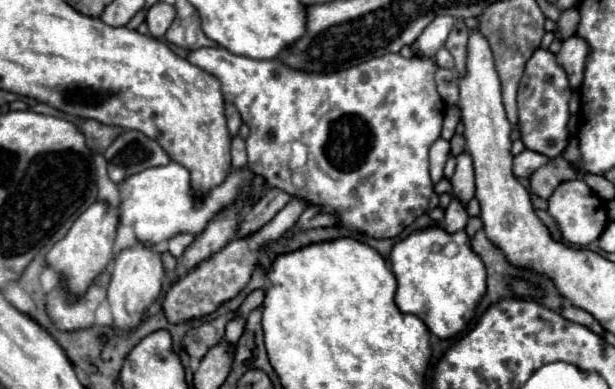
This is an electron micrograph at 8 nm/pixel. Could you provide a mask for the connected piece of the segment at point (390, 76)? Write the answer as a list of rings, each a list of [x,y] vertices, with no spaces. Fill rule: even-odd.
[[[221,46],[191,50],[187,54],[187,60],[193,66],[205,70],[207,74],[211,74],[219,80],[225,102],[231,102],[239,110],[243,122],[251,128],[251,134],[247,138],[247,154],[249,154],[249,166],[247,168],[253,174],[265,176],[269,186],[283,188],[285,192],[291,192],[293,196],[305,200],[307,204],[319,204],[319,206],[325,208],[325,212],[339,214],[341,224],[351,226],[359,232],[365,232],[373,238],[395,238],[417,216],[421,216],[427,210],[429,198],[433,194],[433,182],[429,178],[429,148],[441,136],[441,124],[443,124],[443,114],[445,114],[445,102],[441,100],[441,96],[437,92],[437,86],[435,86],[435,78],[433,78],[433,72],[435,72],[433,60],[429,60],[429,58],[403,58],[401,54],[387,54],[387,56],[363,62],[355,68],[339,70],[339,72],[333,72],[333,74],[299,72],[299,70],[291,70],[291,68],[279,64],[277,60],[251,60],[251,58],[245,58],[245,56],[235,56],[235,54],[231,54],[229,50],[225,50]],[[295,170],[303,170],[301,172],[303,174],[301,186],[295,184],[295,182],[299,182],[299,180],[295,180],[295,174],[297,174]]]

